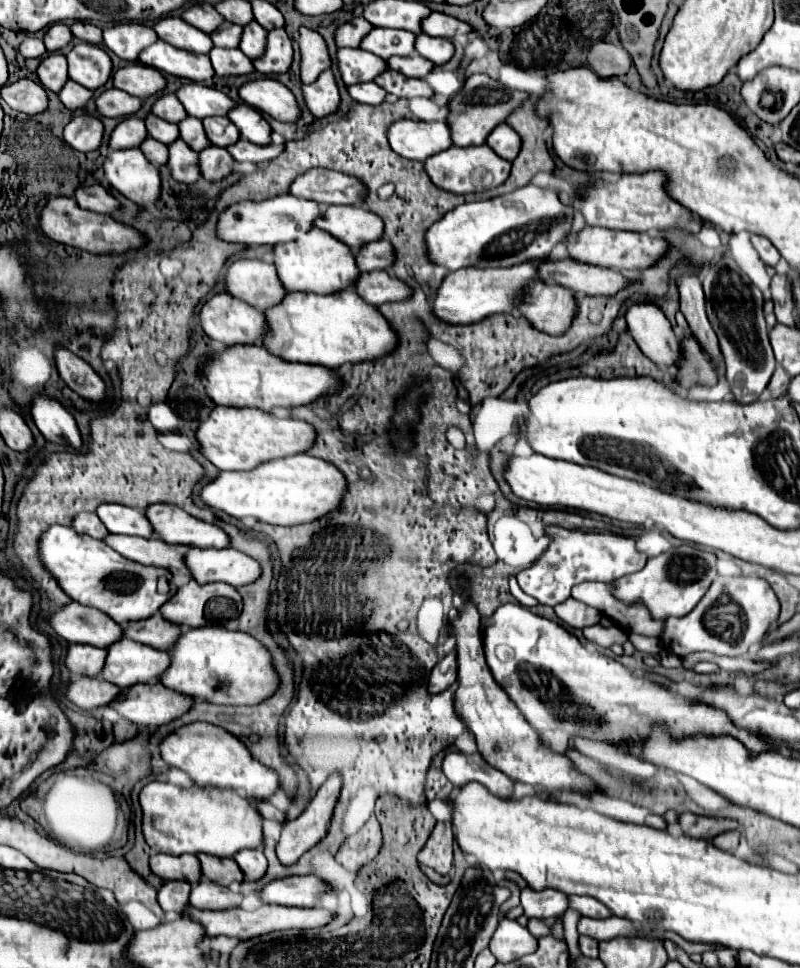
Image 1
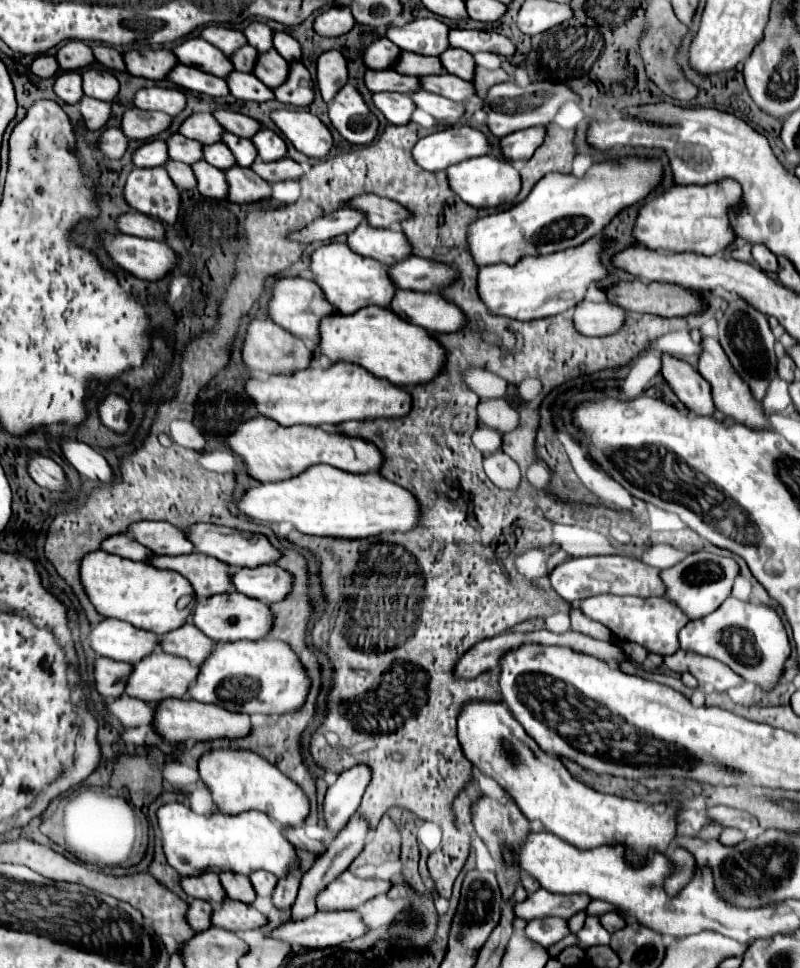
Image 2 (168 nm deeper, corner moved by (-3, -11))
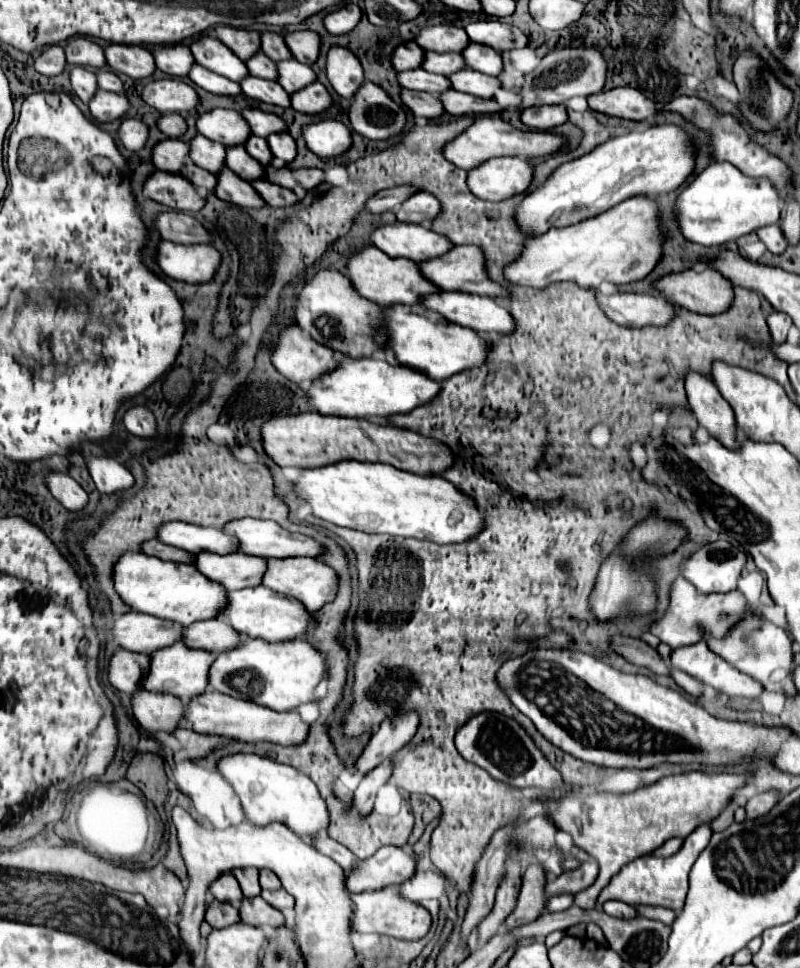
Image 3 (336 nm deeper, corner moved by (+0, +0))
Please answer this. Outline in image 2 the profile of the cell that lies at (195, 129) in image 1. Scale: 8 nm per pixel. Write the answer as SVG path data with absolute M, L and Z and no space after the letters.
M224 143L204 147L204 161L208 161L210 165L214 165L214 167L218 167L222 171L228 171L230 167L238 165L236 159L234 159L234 155L230 153L230 149Z

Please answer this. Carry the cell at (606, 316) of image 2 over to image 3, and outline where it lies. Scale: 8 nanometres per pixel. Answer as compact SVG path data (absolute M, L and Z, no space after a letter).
M597 292L597 306L615 324L633 328L641 328L647 324L661 326L667 324L671 318L669 302L663 296L651 296L651 294Z

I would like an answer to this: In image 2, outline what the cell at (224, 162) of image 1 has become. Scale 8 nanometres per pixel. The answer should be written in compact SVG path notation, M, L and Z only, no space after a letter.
M236 165L226 171L226 179L230 187L230 201L234 203L256 203L272 197L270 185L262 181L252 169Z

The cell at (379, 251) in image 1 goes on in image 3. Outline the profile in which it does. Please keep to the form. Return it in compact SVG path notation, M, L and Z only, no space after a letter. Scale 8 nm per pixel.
M455 246L447 254L419 262L419 270L439 290L459 290L459 292L491 296L491 298L503 298L507 294L505 288L501 288L499 284L487 278L487 272L483 268L483 252L477 246Z

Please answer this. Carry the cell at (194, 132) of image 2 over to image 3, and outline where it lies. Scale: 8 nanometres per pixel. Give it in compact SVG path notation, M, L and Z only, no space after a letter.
M213 108L209 112L203 112L197 118L197 132L223 146L243 144L251 134L241 114L229 108Z

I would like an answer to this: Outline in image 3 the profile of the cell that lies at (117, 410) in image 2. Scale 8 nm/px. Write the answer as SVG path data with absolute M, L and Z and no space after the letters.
M135 404L135 406L125 410L123 424L125 424L127 432L137 434L137 436L151 436L151 434L155 434L155 418L141 404Z

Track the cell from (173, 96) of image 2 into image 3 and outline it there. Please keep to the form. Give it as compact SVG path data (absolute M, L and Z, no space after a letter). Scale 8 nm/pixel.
M165 78L165 80L147 82L141 92L141 98L149 106L153 106L155 110L159 110L163 114L191 110L199 102L193 86L189 86L187 82L183 82L179 78Z

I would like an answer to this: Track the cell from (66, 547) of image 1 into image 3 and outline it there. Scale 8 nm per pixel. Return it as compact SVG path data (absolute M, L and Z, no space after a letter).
M125 552L113 566L113 586L123 604L131 610L151 614L155 618L189 626L199 620L209 620L225 606L225 588L205 578L189 564L165 562L143 552Z

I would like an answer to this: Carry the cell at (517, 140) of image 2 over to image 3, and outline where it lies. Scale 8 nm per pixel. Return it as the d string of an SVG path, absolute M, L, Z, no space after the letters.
M563 104L559 106L531 106L525 108L521 114L521 122L531 130L551 130L567 122L567 110Z

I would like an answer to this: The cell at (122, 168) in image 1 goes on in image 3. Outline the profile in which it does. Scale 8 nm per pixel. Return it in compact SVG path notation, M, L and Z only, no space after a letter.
M155 170L145 178L143 194L179 212L197 212L205 204L205 198L193 192L193 186L187 178L181 174L167 174L163 170Z

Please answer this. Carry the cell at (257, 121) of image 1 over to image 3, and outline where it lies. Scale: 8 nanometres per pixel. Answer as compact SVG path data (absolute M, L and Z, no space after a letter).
M275 132L267 138L267 144L275 158L283 162L291 162L295 158L295 140L289 136L289 132Z

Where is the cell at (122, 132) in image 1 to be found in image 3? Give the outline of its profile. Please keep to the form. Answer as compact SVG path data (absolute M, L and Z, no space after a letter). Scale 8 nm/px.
M177 138L161 140L151 150L151 162L157 170L179 174L185 160L187 160L187 144Z

